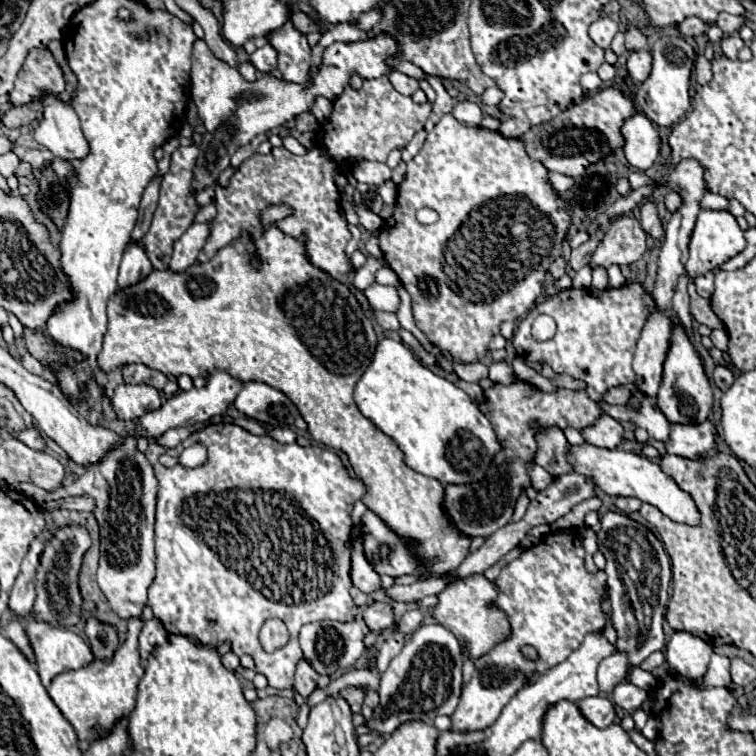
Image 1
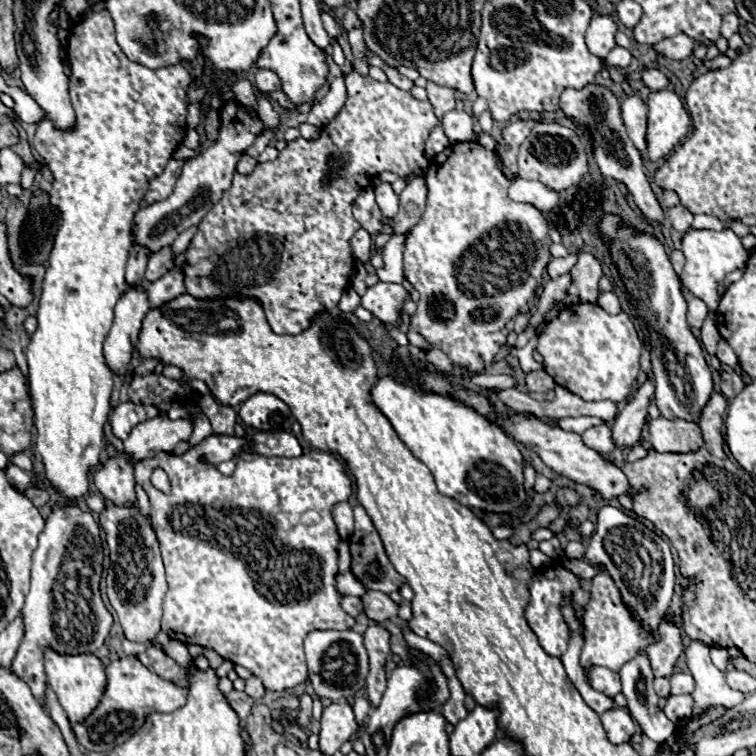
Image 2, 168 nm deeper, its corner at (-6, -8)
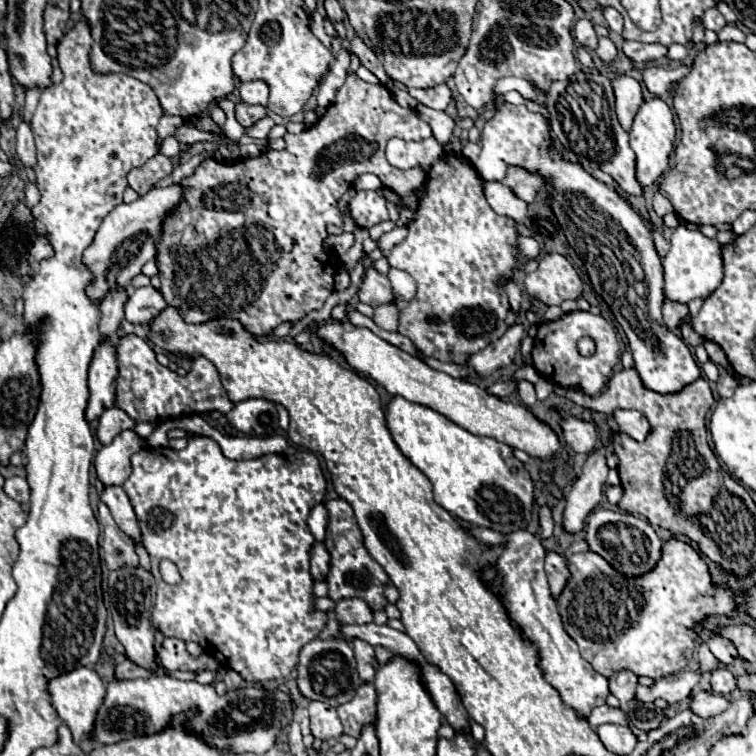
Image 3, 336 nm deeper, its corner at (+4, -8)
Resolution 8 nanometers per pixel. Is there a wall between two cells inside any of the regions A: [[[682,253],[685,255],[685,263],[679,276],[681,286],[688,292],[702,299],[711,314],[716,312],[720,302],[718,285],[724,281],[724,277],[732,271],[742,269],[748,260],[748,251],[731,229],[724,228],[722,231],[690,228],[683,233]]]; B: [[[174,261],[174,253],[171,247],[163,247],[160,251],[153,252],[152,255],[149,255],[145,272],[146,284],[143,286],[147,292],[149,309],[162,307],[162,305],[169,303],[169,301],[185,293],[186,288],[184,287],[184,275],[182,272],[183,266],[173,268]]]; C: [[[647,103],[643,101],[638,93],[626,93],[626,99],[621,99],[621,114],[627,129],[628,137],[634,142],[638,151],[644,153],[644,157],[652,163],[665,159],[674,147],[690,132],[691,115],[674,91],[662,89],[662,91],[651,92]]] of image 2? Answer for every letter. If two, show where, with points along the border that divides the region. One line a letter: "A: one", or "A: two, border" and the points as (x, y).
A: one
B: two, border (173, 269), (156, 280), (146, 283)
C: two, border (647, 103), (646, 146), (644, 152)

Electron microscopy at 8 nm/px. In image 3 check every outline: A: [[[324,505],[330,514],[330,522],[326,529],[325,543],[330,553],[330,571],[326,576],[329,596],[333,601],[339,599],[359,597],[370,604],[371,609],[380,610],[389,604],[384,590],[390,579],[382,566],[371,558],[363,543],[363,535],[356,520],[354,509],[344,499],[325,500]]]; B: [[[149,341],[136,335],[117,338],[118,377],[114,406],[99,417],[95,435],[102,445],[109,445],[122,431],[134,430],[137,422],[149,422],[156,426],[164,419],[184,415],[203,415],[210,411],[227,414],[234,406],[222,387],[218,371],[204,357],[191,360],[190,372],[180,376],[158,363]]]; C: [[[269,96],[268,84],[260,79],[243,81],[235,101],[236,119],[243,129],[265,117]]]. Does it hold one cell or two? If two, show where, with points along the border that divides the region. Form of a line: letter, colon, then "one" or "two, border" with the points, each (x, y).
A: one
B: two, border (114, 406), (122, 408), (136, 422)
C: two, border (238, 100), (241, 99), (250, 104), (266, 106)

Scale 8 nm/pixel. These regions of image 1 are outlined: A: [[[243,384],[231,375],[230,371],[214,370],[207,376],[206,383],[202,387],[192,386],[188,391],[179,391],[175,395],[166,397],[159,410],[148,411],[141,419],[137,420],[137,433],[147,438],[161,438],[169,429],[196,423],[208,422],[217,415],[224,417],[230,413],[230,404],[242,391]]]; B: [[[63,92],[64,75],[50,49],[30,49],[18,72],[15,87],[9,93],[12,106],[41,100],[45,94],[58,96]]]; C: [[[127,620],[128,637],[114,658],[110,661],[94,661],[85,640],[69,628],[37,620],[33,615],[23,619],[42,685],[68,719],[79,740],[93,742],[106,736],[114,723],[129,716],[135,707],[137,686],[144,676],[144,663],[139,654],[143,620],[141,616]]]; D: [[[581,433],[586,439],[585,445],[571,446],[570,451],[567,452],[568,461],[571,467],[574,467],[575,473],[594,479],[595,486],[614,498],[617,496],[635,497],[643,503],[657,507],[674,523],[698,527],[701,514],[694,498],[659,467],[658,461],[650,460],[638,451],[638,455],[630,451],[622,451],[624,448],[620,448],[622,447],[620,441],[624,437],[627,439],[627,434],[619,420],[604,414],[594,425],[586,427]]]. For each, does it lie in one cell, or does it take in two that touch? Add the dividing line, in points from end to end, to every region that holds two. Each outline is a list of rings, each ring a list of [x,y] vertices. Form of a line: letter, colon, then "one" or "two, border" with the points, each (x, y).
A: one
B: one
C: two, border (94, 661), (79, 668), (64, 670), (58, 673), (50, 681), (47, 688)
D: two, border (586, 443), (588, 442), (603, 448), (619, 448)

